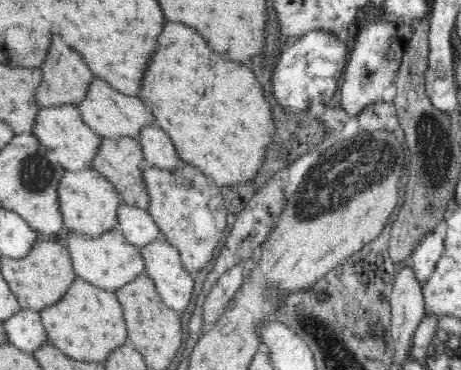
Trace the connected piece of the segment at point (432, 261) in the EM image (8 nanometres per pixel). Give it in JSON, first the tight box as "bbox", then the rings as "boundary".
{"bbox":[408,220,445,285],"boundary":[[[445,220],[439,221],[437,229],[433,233],[425,235],[409,257],[408,263],[421,285],[423,281],[429,278],[434,266],[437,265],[437,259],[441,257],[445,233]]]}

